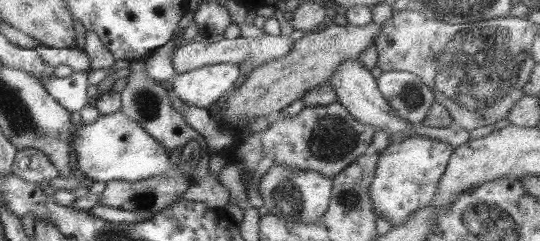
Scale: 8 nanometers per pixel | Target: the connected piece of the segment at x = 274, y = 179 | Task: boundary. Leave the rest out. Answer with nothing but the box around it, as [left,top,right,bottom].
[257,165,331,225]

